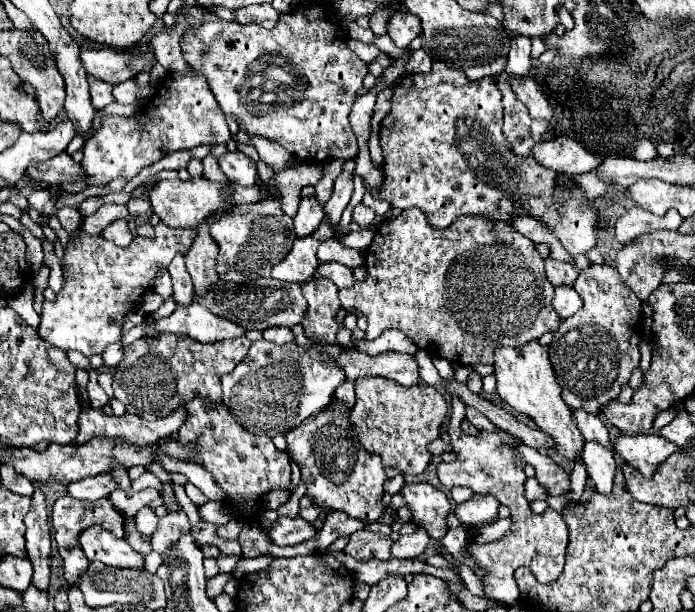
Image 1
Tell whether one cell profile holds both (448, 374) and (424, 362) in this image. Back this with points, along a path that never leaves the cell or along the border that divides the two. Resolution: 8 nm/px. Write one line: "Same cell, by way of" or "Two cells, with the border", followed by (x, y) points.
Two cells, with the border (431, 357), (432, 362), (434, 363), (434, 366), (436, 367), (438, 374), (440, 375), (441, 381), (445, 385)

